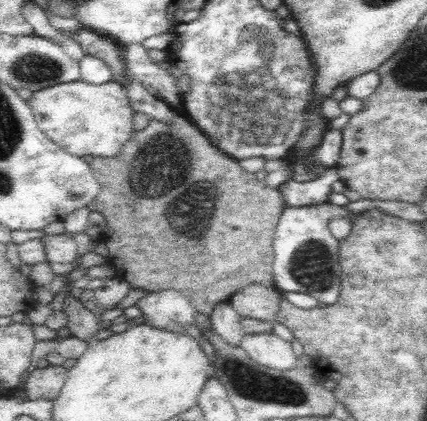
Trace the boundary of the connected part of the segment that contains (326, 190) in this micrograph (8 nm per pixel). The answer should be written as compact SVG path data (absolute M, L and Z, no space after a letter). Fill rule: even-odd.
M333 167L315 180L299 182L291 179L281 183L277 190L289 207L313 207L319 203L327 203L329 193L333 193L331 184L339 179L339 173Z

